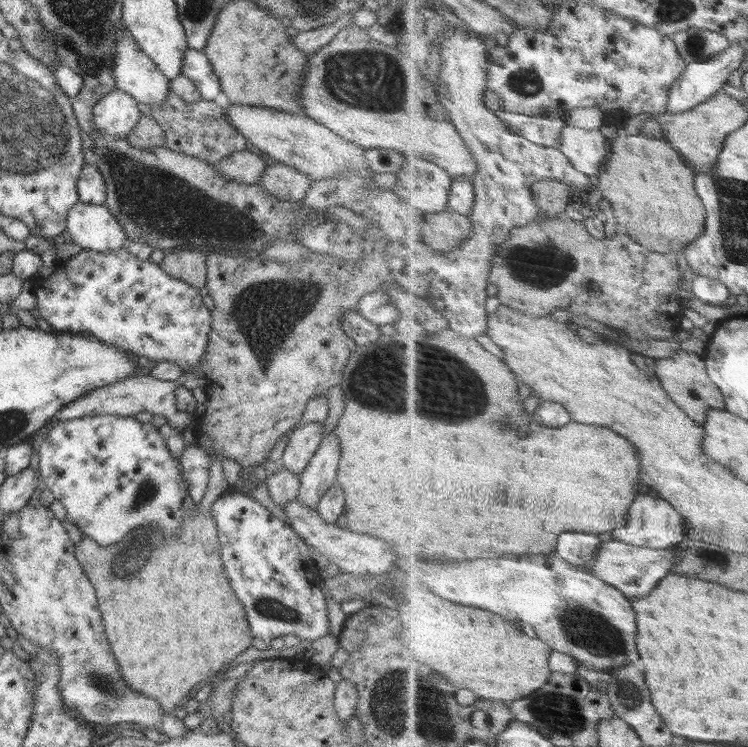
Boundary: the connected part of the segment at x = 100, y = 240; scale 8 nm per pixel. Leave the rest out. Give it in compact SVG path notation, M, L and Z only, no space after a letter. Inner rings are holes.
M78 202L66 216L65 236L82 249L114 252L126 247L126 231L103 205Z

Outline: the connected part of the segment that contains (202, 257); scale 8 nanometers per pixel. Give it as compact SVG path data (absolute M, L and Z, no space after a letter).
M194 250L166 252L159 267L172 278L183 280L195 289L206 286L207 253Z

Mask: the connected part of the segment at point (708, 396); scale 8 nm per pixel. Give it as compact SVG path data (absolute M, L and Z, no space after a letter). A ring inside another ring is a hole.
M681 351L676 357L658 360L656 372L672 399L700 425L707 424L708 412L716 409L727 410L727 398L715 380L712 380L706 359L698 354Z

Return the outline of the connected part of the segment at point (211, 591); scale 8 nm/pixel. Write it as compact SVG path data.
M201 506L196 510L199 511L195 515L192 514L192 516L186 517L182 522L182 532L176 536L175 540L168 541L164 539L164 534L160 530L156 530L156 526L138 526L133 532L124 536L124 539L119 544L100 546L86 535L82 535L82 540L75 544L75 558L80 563L83 574L87 576L95 589L104 632L120 668L123 682L137 694L157 700L160 708L168 713L174 712L182 698L192 695L200 682L212 676L220 675L225 670L225 665L234 660L239 654L242 654L247 648L253 646L253 634L248 625L245 611L238 598L236 598L236 594L228 585L228 580L223 570L223 564L219 556L221 546L218 541L216 522L208 512L202 511Z

